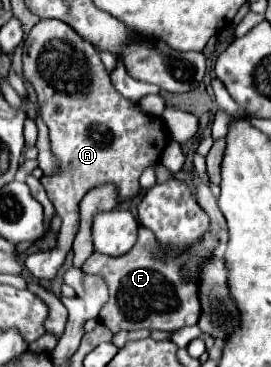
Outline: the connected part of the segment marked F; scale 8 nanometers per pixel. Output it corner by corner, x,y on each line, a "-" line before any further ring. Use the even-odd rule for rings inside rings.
139,227
139,241
123,257
103,257
103,253
93,253
81,269
85,273
105,277
107,285
111,285
111,301
107,301
107,305
99,313
101,323
113,335
117,335
119,331
135,329
173,333
185,325
195,325
201,313
197,299
199,261
215,247
217,239
213,235
207,235
199,245
195,245
195,253
185,253
179,257
163,255
155,243
153,233
145,227

